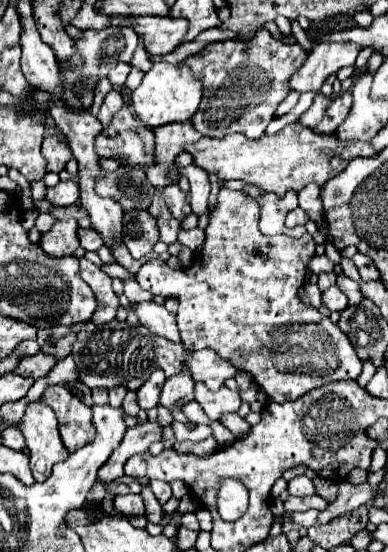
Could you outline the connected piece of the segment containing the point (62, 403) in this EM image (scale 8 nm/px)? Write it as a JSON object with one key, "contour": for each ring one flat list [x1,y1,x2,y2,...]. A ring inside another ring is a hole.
{"contour":[[64,385,46,387,42,401,54,409,60,423,62,443,70,453,78,451,92,441,92,437,96,437,96,429,92,427,92,409,86,407]]}

